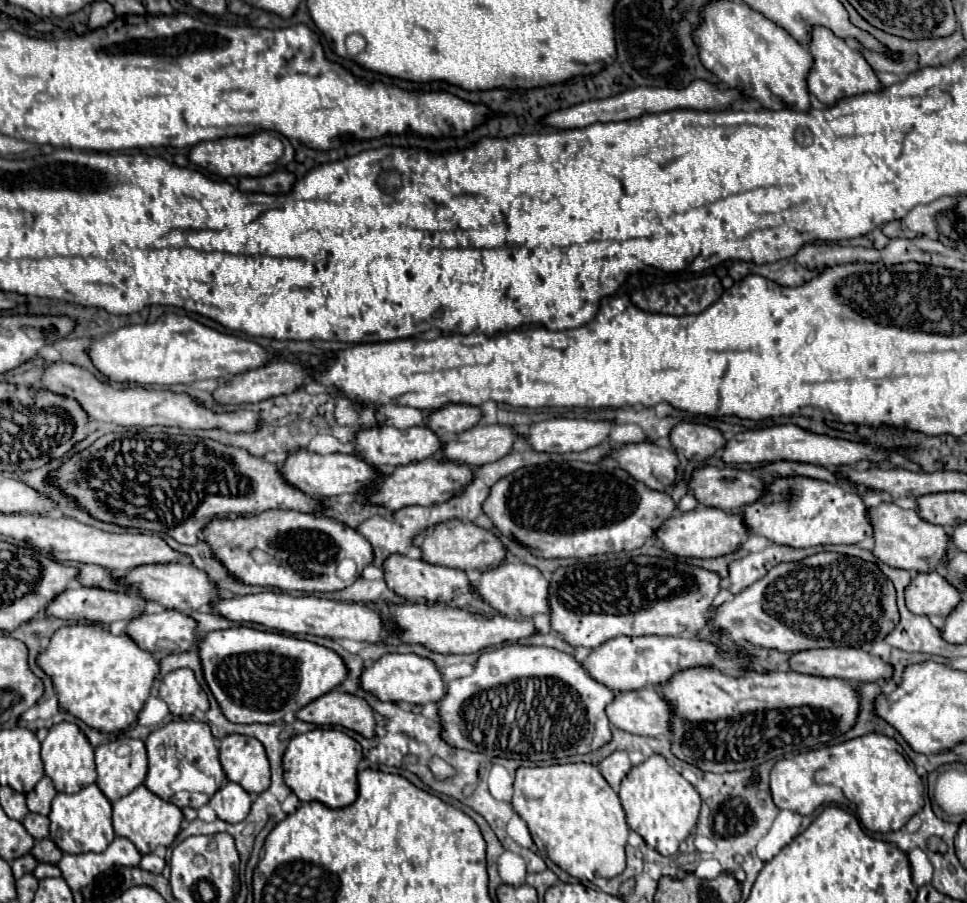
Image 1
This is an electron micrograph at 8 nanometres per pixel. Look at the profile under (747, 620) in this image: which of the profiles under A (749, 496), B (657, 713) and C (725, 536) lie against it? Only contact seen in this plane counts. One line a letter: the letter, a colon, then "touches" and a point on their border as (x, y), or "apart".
A: apart
B: apart
C: apart

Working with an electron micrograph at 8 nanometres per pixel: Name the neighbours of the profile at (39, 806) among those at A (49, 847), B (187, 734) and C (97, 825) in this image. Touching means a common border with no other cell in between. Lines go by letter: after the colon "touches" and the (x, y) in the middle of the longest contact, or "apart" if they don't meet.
A: apart
B: apart
C: touches (51, 802)

